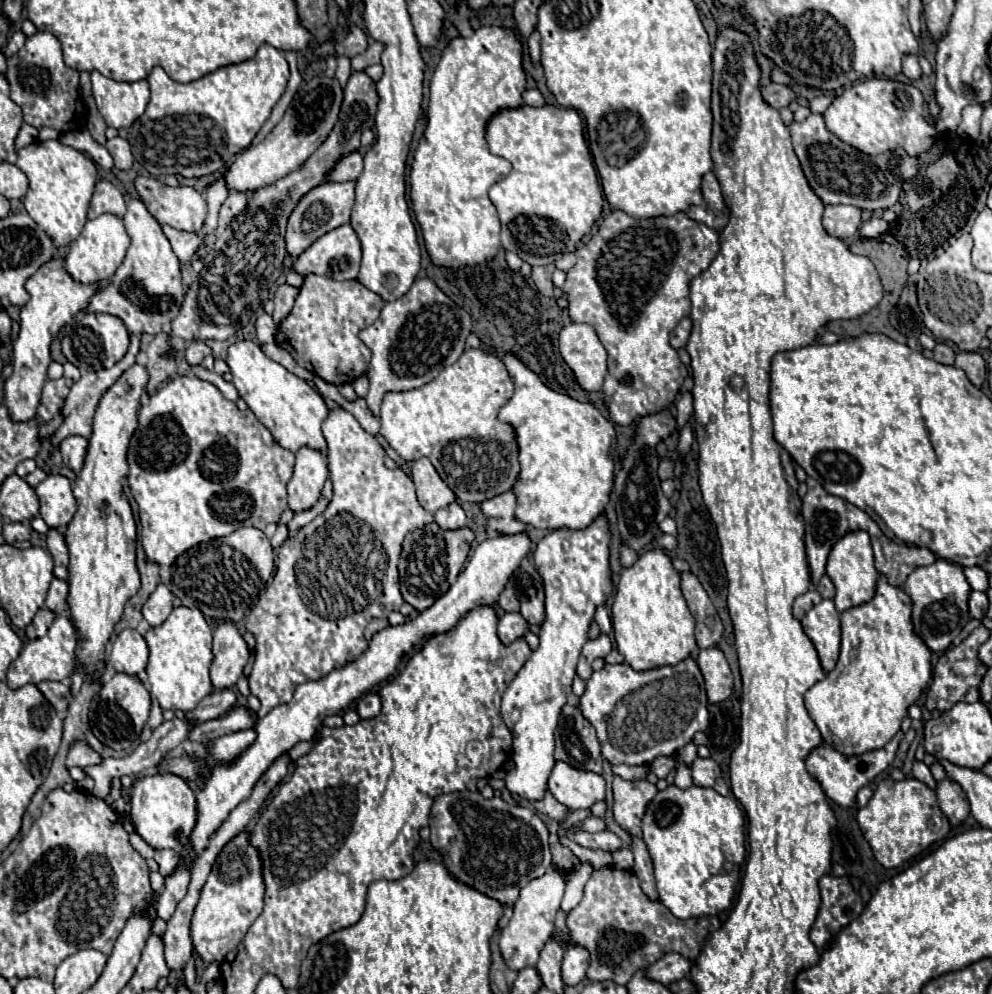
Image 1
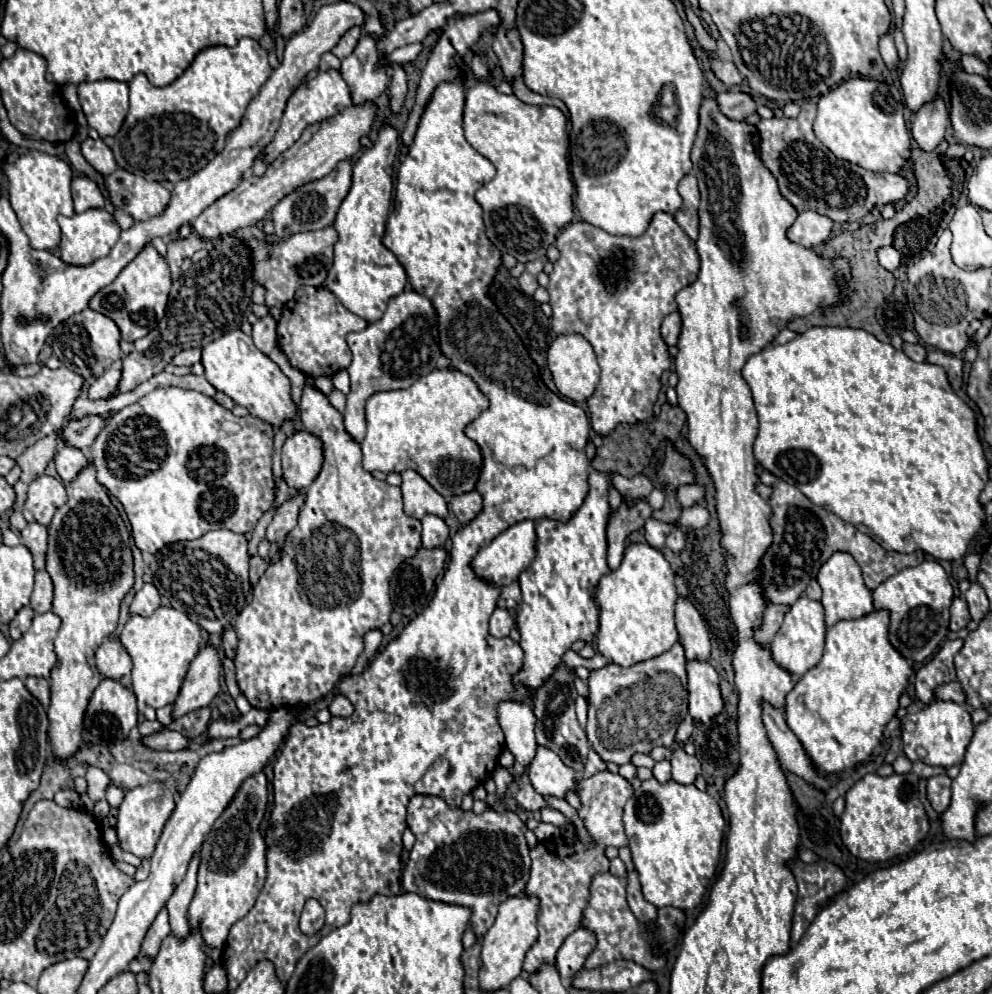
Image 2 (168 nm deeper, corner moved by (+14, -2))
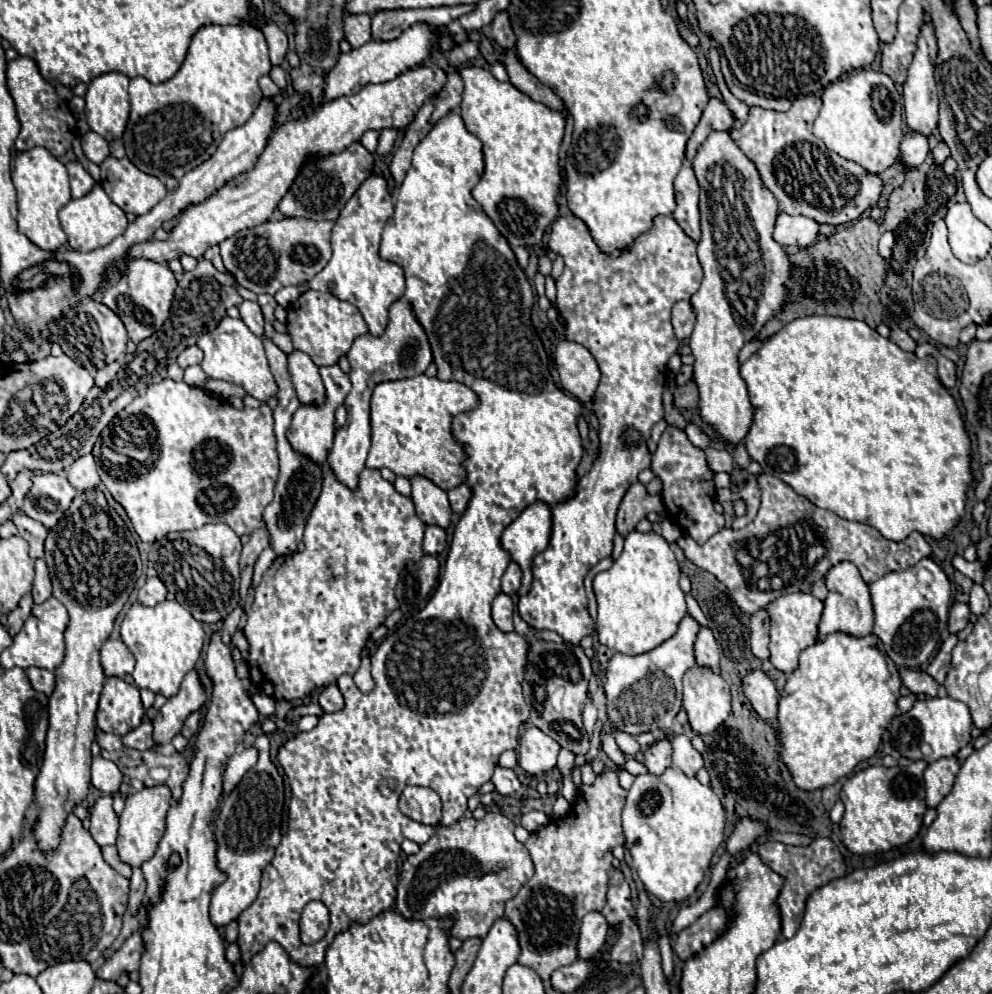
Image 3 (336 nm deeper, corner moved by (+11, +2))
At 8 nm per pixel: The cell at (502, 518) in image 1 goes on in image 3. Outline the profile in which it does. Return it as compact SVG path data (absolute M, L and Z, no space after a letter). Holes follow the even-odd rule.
M463 483L463 485L447 491L447 495L449 495L451 509L461 515L461 513L467 509L467 503L471 501L471 487L469 487L467 483Z

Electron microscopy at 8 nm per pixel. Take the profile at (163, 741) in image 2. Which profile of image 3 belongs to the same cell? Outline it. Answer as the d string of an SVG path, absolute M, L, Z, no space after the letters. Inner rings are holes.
M145 719L137 729L129 731L127 735L123 735L123 743L131 749L153 749L155 741L153 741L153 725L149 719Z

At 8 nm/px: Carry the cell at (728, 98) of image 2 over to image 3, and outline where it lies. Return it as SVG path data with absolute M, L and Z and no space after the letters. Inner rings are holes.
M711 97L705 111L703 111L703 117L699 121L699 125L695 127L689 143L687 143L687 159L693 159L697 147L707 139L707 135L711 131L723 131L723 129L731 129L733 127L733 121L735 121L735 115L733 111L723 103L723 99L719 97Z

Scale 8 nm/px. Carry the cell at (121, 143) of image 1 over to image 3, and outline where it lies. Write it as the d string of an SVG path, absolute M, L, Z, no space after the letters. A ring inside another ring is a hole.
M89 131L89 133L85 133L85 135L81 137L81 147L83 147L85 157L87 157L89 161L97 163L97 165L101 165L103 159L107 159L107 157L111 155L107 141L105 141L101 135L97 135L95 131Z

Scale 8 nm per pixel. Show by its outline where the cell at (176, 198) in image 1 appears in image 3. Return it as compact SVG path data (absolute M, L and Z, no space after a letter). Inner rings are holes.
M107 157L101 163L101 187L125 213L149 213L167 193L167 187L153 175L139 171L129 159Z

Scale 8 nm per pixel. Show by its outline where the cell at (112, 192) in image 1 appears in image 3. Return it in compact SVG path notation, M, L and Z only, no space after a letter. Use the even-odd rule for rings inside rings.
M77 161L67 163L67 171L69 171L69 179L71 179L71 195L75 199L87 195L87 191L91 191L91 187L97 185L97 181Z

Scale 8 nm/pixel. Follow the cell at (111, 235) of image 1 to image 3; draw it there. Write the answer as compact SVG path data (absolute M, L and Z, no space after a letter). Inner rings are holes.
M97 185L91 193L87 193L81 199L71 199L61 211L59 211L59 221L63 231L69 237L69 245L75 251L87 253L99 247L109 245L115 237L123 235L125 227L127 227L127 217L125 213L107 197L107 193L101 189L101 185Z

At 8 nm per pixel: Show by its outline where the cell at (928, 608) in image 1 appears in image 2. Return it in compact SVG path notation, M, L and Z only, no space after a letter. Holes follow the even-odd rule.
M924 561L916 567L908 567L892 577L888 577L880 587L872 591L874 609L886 609L890 613L888 641L892 647L914 663L924 663L932 657L938 645L948 635L948 609L952 603L954 591L948 581L946 571L938 561Z

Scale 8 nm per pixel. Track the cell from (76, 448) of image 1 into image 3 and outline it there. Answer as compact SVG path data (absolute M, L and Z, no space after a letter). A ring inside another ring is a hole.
M83 455L83 457L75 459L75 463L67 469L67 479L77 491L95 489L101 483L101 479L97 475L93 455Z

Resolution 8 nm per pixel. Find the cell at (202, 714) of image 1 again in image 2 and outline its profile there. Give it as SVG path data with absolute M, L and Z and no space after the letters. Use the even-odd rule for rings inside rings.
M202 707L202 709L196 709L196 711L176 719L176 721L172 721L168 725L168 729L178 731L178 733L182 733L188 739L196 739L196 737L200 737L206 731L208 721L210 721L210 709Z

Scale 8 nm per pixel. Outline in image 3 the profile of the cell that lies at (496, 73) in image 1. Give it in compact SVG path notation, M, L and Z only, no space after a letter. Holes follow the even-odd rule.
M449 111L443 119L439 119L431 131L419 141L419 145L415 147L413 153L413 163L397 191L397 203L395 203L395 211L389 219L389 223L383 229L381 235L381 249L379 255L387 261L393 261L397 265L403 267L405 271L405 279L407 279L407 289L405 289L405 299L411 303L419 323L425 327L427 335L429 335L429 343L433 349L433 361L439 367L437 377L439 379L453 379L459 383L465 383L467 387L471 387L477 395L479 395L479 407L467 413L461 413L453 419L453 435L457 441L467 443L465 451L467 451L467 461L465 461L465 469L467 469L467 483L473 489L473 497L469 501L467 511L461 515L455 533L453 533L453 541L449 547L449 555L447 555L447 563L445 563L445 575L441 577L433 597L429 599L429 603L425 605L423 611L417 613L415 617L415 627L411 627L411 619L401 623L393 633L387 635L387 639L377 645L377 649L371 653L371 675L375 681L375 689L371 693L361 693L351 675L341 675L337 679L337 687L341 689L343 697L345 697L345 707L337 713L325 713L319 717L319 723L315 729L311 729L309 733L299 731L295 737L287 739L279 751L277 751L277 763L283 769L285 777L289 779L289 787L291 787L291 803L289 803L289 825L287 825L287 833L281 837L279 847L275 849L275 857L273 861L265 867L263 871L263 879L261 879L261 891L257 895L257 899L251 903L251 907L247 907L239 917L239 949L241 949L241 963L247 965L253 955L257 955L259 951L263 951L263 947L269 941L279 943L289 959L301 967L313 967L323 963L325 957L325 949L331 945L333 937L341 931L345 931L349 927L351 921L359 921L359 923L367 923L371 917L387 911L393 907L395 903L395 887L399 881L399 855L401 855L401 843L403 839L411 839L415 843L425 843L431 835L433 835L433 827L427 825L411 825L411 819L405 817L399 811L399 795L403 793L403 789L407 785L419 785L419 787L431 787L443 801L443 825L453 825L457 823L465 809L467 809L467 799L485 783L491 779L493 769L499 761L499 755L505 749L517 749L519 747L519 727L521 723L525 723L529 719L529 707L525 703L523 697L523 671L527 669L527 639L521 635L507 635L503 631L499 631L491 619L491 603L495 599L495 595L501 593L501 577L507 569L509 563L509 553L503 551L503 547L499 545L501 533L505 531L505 527L517 519L521 515L523 509L527 509L531 503L535 501L543 501L547 505L555 505L555 503L563 503L567 499L571 499L571 495L575 495L575 483L577 483L577 465L581 463L583 457L583 445L581 445L581 437L579 437L579 429L577 429L577 421L581 417L581 403L575 397L567 397L561 389L557 389L557 385L553 383L553 377L549 375L549 371L545 367L539 365L549 365L547 353L543 349L541 339L537 337L533 325L531 325L531 305L533 305L533 291L531 285L523 273L523 269L517 265L517 259L509 247L509 243L505 241L505 237L497 231L497 227L493 225L493 221L487 217L487 213L483 211L483 207L473 199L471 189L479 183L481 175L485 171L485 161L483 161L483 149L481 149L481 141L471 135L465 129L463 117L455 111ZM319 899L327 905L329 913L331 913L331 925L327 929L327 935L313 943L313 945L305 945L299 937L299 915L301 909L313 901Z

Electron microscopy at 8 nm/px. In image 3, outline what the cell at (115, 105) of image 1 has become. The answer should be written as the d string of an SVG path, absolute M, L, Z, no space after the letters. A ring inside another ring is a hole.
M103 73L95 77L85 93L85 117L91 131L103 139L121 139L129 119L129 77L123 73Z

